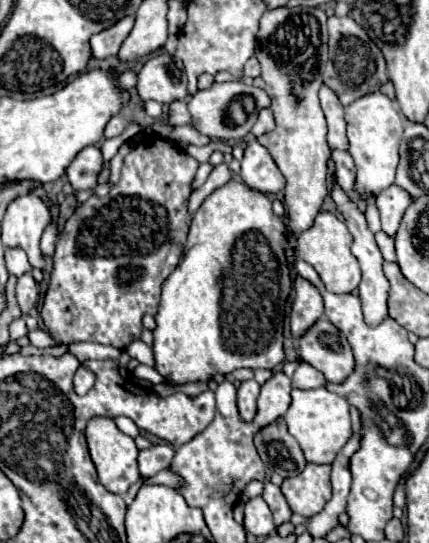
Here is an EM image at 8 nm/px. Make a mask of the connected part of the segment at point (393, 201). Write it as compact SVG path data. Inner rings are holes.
M392 185L384 193L380 193L380 197L376 197L374 201L376 201L378 209L380 209L382 231L388 237L396 237L398 225L402 221L402 215L406 211L406 207L412 203L412 197L408 197L408 193L404 193L400 187Z

